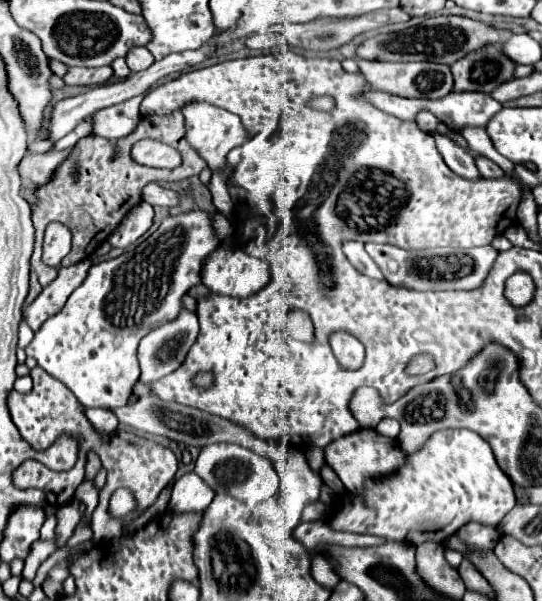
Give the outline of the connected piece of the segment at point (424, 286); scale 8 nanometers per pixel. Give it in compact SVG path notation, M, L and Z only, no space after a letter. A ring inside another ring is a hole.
M365 243L365 251L379 265L385 279L393 285L403 285L417 291L441 291L441 289L475 289L483 283L489 269L495 263L497 251L491 245L475 249L423 249L405 251L393 245Z

